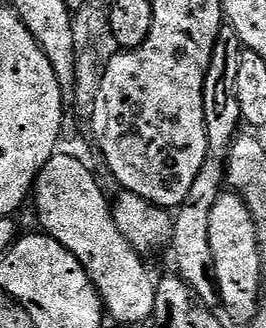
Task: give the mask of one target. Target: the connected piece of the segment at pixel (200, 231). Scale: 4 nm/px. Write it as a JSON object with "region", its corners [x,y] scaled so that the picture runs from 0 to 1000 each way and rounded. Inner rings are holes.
{"region":[[[835,79],[808,125],[808,149],[793,162],[793,198],[778,210],[763,259],[778,479],[763,491],[763,515],[748,515],[748,540],[733,540],[733,555],[718,561],[718,588],[703,588],[703,601],[650,655],[643,768],[650,765],[650,790],[665,799],[662,835],[677,838],[688,857],[703,857],[711,878],[737,893],[741,915],[789,942],[831,936],[831,896],[808,845],[808,793],[793,787],[793,637],[808,637],[808,613],[838,591],[853,558],[861,460],[876,448],[876,427],[914,387],[898,332],[895,226],[917,159],[898,101],[883,101],[868,79]]]}

